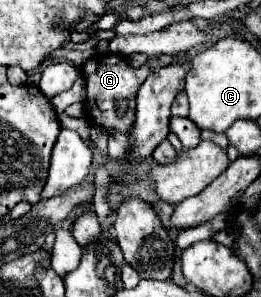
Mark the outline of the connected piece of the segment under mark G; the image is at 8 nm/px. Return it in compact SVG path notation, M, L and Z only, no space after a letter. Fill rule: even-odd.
M101 54L101 56L95 56L91 60L87 60L83 64L83 78L85 78L85 84L87 84L87 102L85 102L85 114L87 118L91 120L91 124L95 126L101 126L103 130L107 132L129 132L129 124L133 124L133 104L135 104L135 94L139 90L139 86L145 82L145 78L155 72L157 68L161 66L167 66L171 64L171 56L161 56L161 58L153 58L153 60L147 60L141 68L133 68L125 62L123 56L119 54ZM125 100L129 106L127 106L127 112L123 116L117 114L115 110L115 104Z

